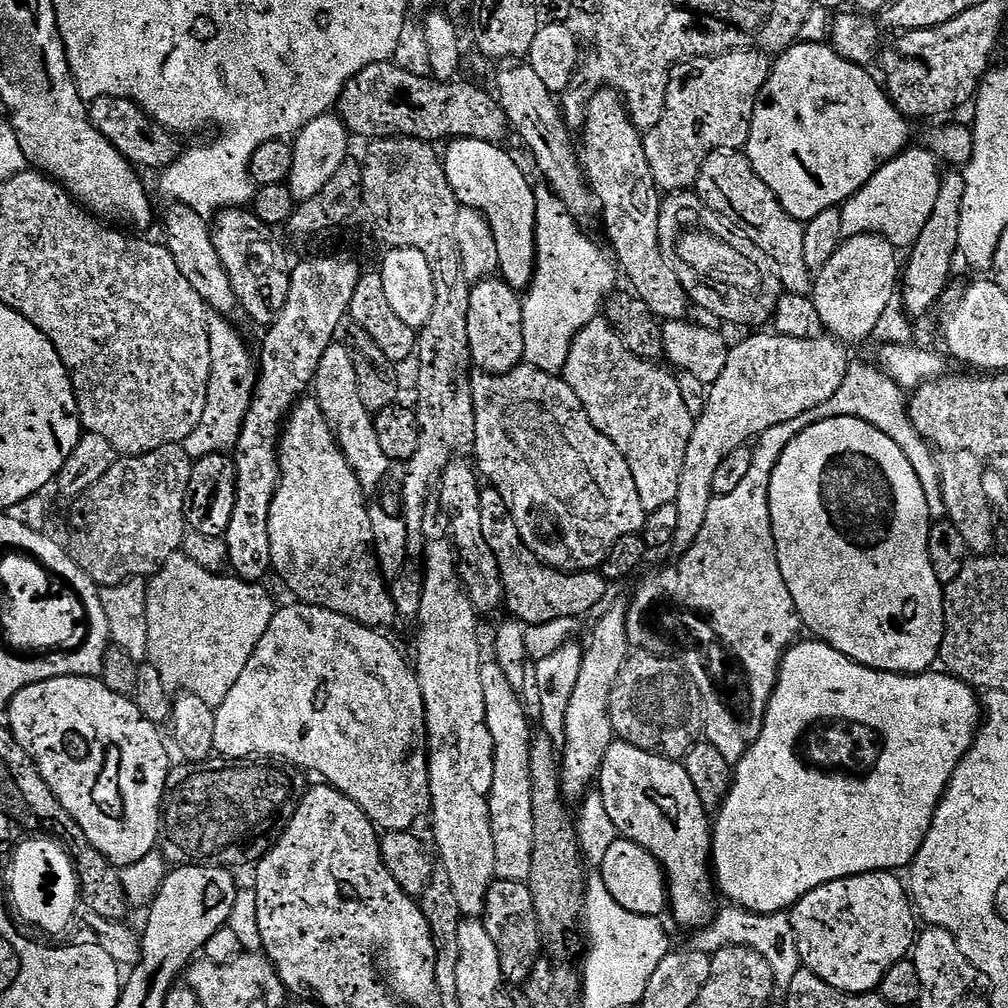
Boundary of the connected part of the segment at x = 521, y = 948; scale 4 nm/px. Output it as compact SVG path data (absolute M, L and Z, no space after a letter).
M493 880L490 890L486 894L482 919L486 926L486 934L490 934L494 946L498 946L501 977L507 983L509 980L510 983L517 984L517 986L527 984L542 951L538 914L534 910L534 898L530 894L527 883Z

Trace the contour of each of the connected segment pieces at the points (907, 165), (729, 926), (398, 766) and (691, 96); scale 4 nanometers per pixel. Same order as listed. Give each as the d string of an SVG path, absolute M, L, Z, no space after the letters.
M909 147L884 164L849 200L840 208L842 214L842 234L850 236L888 236L888 196L900 196L900 213L896 216L896 224L900 227L899 243L911 246L926 226L926 222L934 210L935 198L940 190L942 168L935 156L927 147Z
M728 904L726 906L706 927L697 928L691 933L689 947L711 956L715 955L718 950L731 947L754 949L770 963L771 969L774 970L777 987L786 990L793 982L798 970L803 967L791 917L782 912L756 913L740 905Z
M291 602L277 607L270 626L266 626L266 634L262 634L262 642L250 654L250 662L246 662L246 670L238 677L238 682L230 689L230 694L215 708L216 723L214 733L215 755L225 756L228 762L244 762L249 758L268 758L277 756L277 761L287 762L297 769L309 768L320 775L321 781L337 788L346 798L358 802L362 810L372 819L377 829L384 832L407 832L415 829L420 816L427 817L432 807L430 792L430 774L428 773L428 723L422 698L420 679L416 677L416 669L411 663L404 661L404 656L384 637L383 631L368 628L365 624L354 622L342 614L334 614L334 610L319 608L313 604Z
M737 50L735 52L726 52L723 56L698 56L694 60L685 60L673 68L672 77L668 83L668 93L666 94L666 110L662 114L658 126L654 126L651 132L643 133L646 162L650 162L650 170L654 174L654 182L661 193L671 194L673 192L682 192L691 189L693 185L695 185L698 174L702 170L702 166L710 153L719 152L721 150L740 150L747 145L748 139L750 138L750 126L754 118L756 99L762 90L762 86L768 80L768 75L772 73L772 66L773 61L769 59L767 55L761 54L755 50Z

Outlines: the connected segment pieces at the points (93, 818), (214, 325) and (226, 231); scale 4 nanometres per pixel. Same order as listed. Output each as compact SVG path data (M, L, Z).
M68 676L68 682L58 682L54 686L54 692L56 690L58 690L58 698L68 698L70 704L76 708L76 712L78 712L78 706L90 706L90 710L80 710L80 712L86 712L88 720L98 720L98 724L92 722L92 726L86 726L84 734L90 738L94 754L104 750L106 764L72 764L70 770L66 768L64 782L70 782L72 788L78 788L78 782L80 782L82 794L74 794L74 790L70 790L72 794L58 794L58 770L56 768L54 770L46 768L50 770L48 774L50 778L45 778L44 781L50 786L58 802L62 802L70 818L74 818L74 822L82 826L82 834L90 838L98 854L105 856L118 870L141 862L142 858L157 851L158 841L162 836L162 805L166 799L166 789L169 784L168 748L164 745L163 738L160 737L161 729L146 719L142 710L138 710L135 700L122 694L114 694L114 690L107 688L104 681L99 678L93 678L91 682L78 682L78 676Z
M219 314L213 315L208 321L210 382L206 390L206 410L202 410L202 422L194 426L194 434L190 434L190 438L186 438L182 445L193 462L210 454L228 454L235 449L238 434L242 434L246 410L256 389L258 364L254 359L253 349L252 352L248 349L247 342L240 337L239 330L232 323L231 319Z
M247 207L225 208L217 212L211 230L218 258L222 258L226 274L230 274L230 286L234 286L239 307L254 323L261 326L273 324L286 306L293 270L283 246L276 241L277 233Z

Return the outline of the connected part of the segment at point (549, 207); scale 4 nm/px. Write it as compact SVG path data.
M540 186L536 194L536 272L532 283L526 289L522 303L522 342L524 343L523 363L543 372L563 373L566 358L574 338L590 321L601 315L609 296L617 291L618 265L607 247L599 248L587 236L582 225L572 217L570 210L553 194L551 188Z

